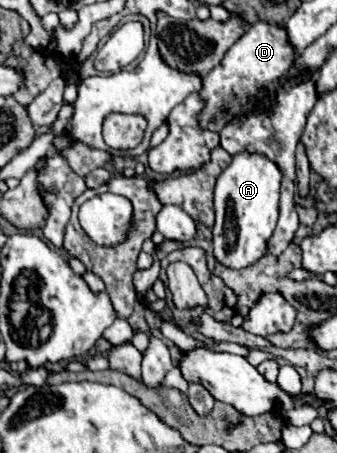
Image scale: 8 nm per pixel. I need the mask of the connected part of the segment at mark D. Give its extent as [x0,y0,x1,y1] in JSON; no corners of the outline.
[199,20,295,132]

